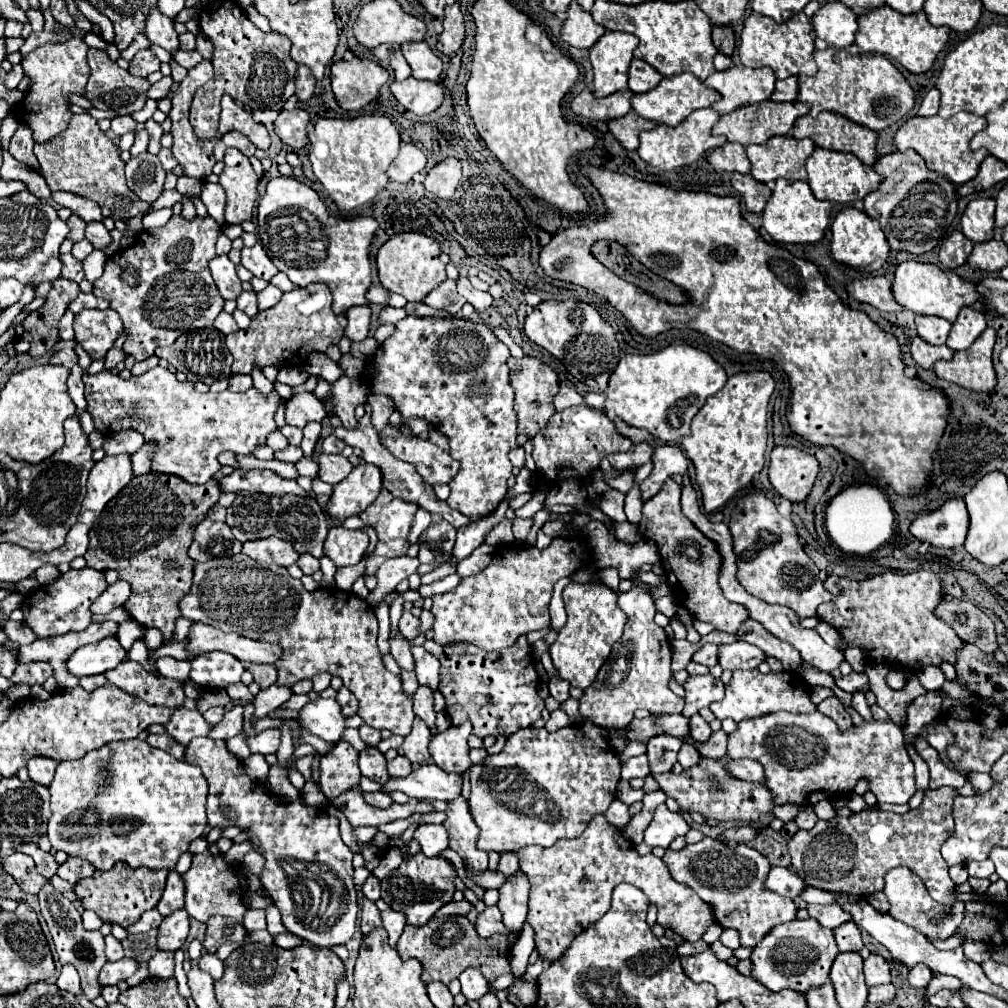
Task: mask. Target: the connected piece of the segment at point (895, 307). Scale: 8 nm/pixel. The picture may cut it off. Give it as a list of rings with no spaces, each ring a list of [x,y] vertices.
[[[868,276],[864,280],[856,280],[848,286],[848,292],[856,300],[866,302],[866,304],[878,308],[878,310],[884,310],[884,312],[904,310],[892,294],[892,282],[884,276]]]

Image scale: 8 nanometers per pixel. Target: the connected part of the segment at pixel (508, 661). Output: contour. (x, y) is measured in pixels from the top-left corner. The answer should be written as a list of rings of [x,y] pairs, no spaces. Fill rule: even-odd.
[[[524,636],[510,648],[500,652],[478,650],[472,644],[438,646],[434,640],[426,640],[424,648],[440,660],[440,692],[446,700],[446,714],[452,724],[472,722],[472,734],[484,736],[510,736],[520,728],[532,726],[542,710],[544,700],[538,696],[538,674],[532,662],[530,644]]]

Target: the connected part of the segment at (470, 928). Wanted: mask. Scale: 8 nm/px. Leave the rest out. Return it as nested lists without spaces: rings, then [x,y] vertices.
[[[466,916],[432,918],[428,924],[420,926],[420,928],[406,926],[404,934],[398,940],[396,950],[402,960],[416,958],[424,966],[422,980],[426,984],[434,982],[434,980],[450,984],[454,978],[458,978],[470,966],[480,968],[480,972],[486,976],[488,982],[494,982],[498,976],[510,972],[506,936],[496,934],[492,938],[480,938],[474,930],[474,924],[468,922]]]

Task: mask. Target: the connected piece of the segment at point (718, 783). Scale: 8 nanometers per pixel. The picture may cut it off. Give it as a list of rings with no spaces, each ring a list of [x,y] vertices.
[[[724,756],[720,760],[708,760],[704,758],[700,764],[682,770],[680,774],[664,772],[664,774],[654,774],[654,780],[660,784],[660,790],[674,798],[680,804],[682,812],[700,812],[706,818],[718,820],[718,822],[728,822],[728,820],[746,820],[746,822],[758,822],[762,826],[768,826],[768,822],[774,818],[770,812],[774,808],[772,794],[766,786],[756,784],[756,782],[744,782],[732,778],[726,770],[724,764],[730,758]]]

